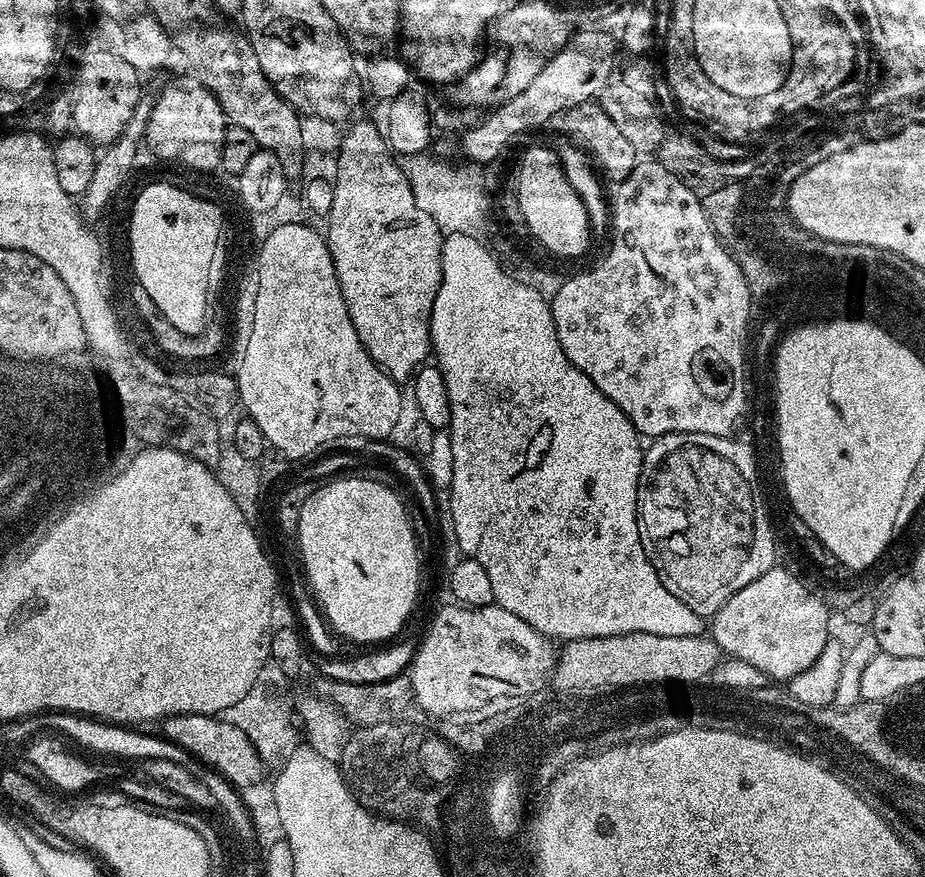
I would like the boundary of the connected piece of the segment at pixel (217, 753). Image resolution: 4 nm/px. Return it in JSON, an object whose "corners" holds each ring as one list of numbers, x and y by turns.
{"corners":[[174,715,165,719,160,728,163,737,190,753,201,764,215,769,225,781,243,790,257,785,264,770,264,760,259,756,255,746,246,732,228,724,220,718,206,715]]}

